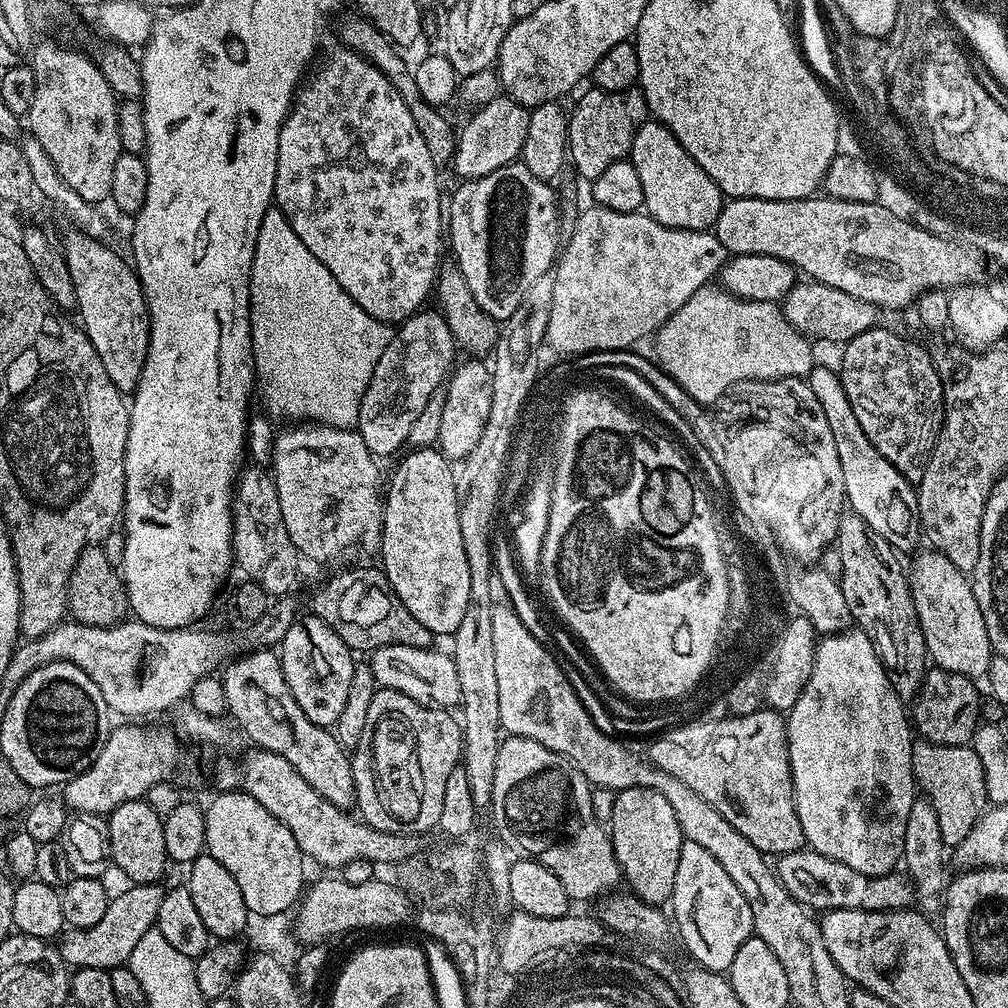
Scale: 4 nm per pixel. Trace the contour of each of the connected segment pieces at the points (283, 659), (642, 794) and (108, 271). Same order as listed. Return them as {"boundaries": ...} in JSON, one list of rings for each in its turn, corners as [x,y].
{"boundaries":[[[[305,614],[294,621],[290,630],[286,630],[278,645],[278,655],[290,694],[294,694],[298,706],[302,706],[302,714],[306,714],[306,718],[315,724],[335,725],[349,693],[354,669],[352,649],[346,647],[326,621]]],[[[649,788],[619,789],[610,821],[610,839],[623,879],[632,895],[647,904],[667,905],[674,890],[678,854],[685,841],[678,818],[674,818],[674,806],[670,806],[662,794]]],[[[68,230],[64,236],[64,244],[62,243],[62,251],[66,266],[70,268],[70,278],[74,278],[76,308],[80,312],[79,323],[90,338],[94,350],[98,350],[98,358],[102,358],[102,367],[110,377],[110,382],[114,382],[120,392],[131,394],[136,391],[138,378],[142,378],[142,366],[148,353],[148,304],[144,300],[140,279],[136,277],[133,265],[106,245],[107,243],[90,238],[85,232]]]]}

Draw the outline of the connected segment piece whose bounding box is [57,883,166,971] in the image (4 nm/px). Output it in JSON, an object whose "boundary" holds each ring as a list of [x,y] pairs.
{"boundary":[[[159,883],[131,885],[128,890],[109,899],[106,914],[97,925],[67,929],[57,943],[64,964],[74,970],[88,967],[106,971],[125,965],[139,939],[156,923],[158,908],[166,891],[161,886]]]}

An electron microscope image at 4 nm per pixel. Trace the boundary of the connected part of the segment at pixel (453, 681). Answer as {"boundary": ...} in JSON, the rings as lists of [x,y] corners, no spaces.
{"boundary":[[[384,646],[369,655],[368,665],[379,687],[398,690],[419,705],[447,709],[459,703],[460,691],[454,662],[449,653],[442,653],[438,648]]]}

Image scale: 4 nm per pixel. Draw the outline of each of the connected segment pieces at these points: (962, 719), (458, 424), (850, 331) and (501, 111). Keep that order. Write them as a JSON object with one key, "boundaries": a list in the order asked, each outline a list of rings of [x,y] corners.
{"boundaries":[[[[929,667],[910,708],[910,720],[919,739],[946,746],[967,745],[982,720],[978,711],[982,693],[976,689],[976,684],[977,681],[971,676],[947,672],[945,668]]],[[[476,358],[466,360],[468,361],[461,368],[459,365],[449,375],[446,387],[443,389],[442,430],[438,447],[445,456],[456,462],[463,461],[464,457],[470,454],[470,450],[478,446],[478,438],[482,438],[482,430],[490,414],[490,398],[492,397],[492,373],[489,365]]],[[[798,282],[784,295],[782,301],[784,316],[792,328],[813,341],[828,340],[847,342],[858,334],[877,327],[881,309],[870,302],[862,302],[842,290],[834,290],[834,286],[826,286],[815,282]]],[[[499,95],[494,102],[483,104],[471,113],[468,125],[459,129],[456,153],[450,165],[451,171],[460,175],[461,181],[477,180],[502,166],[513,163],[519,157],[526,142],[526,129],[530,127],[530,111],[506,95]]]]}

